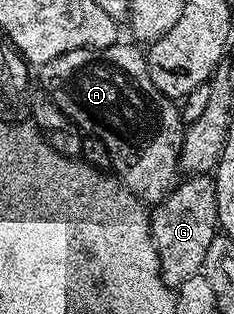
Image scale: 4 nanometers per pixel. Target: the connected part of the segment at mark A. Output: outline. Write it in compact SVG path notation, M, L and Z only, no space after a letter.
M117 42L111 44L109 48L79 48L78 50L70 50L66 54L62 54L58 58L54 58L50 62L39 65L38 72L40 72L40 80L38 76L38 84L40 84L45 93L51 96L52 103L56 107L62 110L62 114L66 114L68 119L80 129L81 133L84 134L95 134L100 137L102 142L106 146L106 150L109 151L109 156L112 159L111 171L121 180L122 183L128 189L130 189L133 194L135 194L140 200L143 200L145 205L155 206L160 203L160 201L165 200L176 187L178 183L178 177L181 175L182 169L180 166L180 151L182 150L182 144L184 142L184 129L186 127L186 120L180 117L180 112L178 109L177 101L172 100L168 96L163 96L158 90L158 86L154 86L154 78L150 78L150 70L148 69L148 58L147 55L135 43L127 42L128 44L123 44L123 42Z

